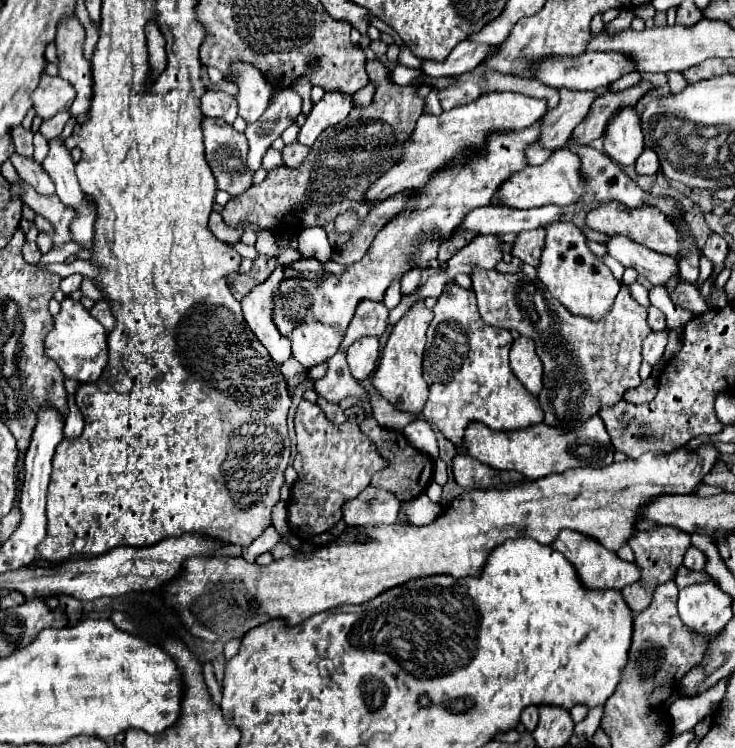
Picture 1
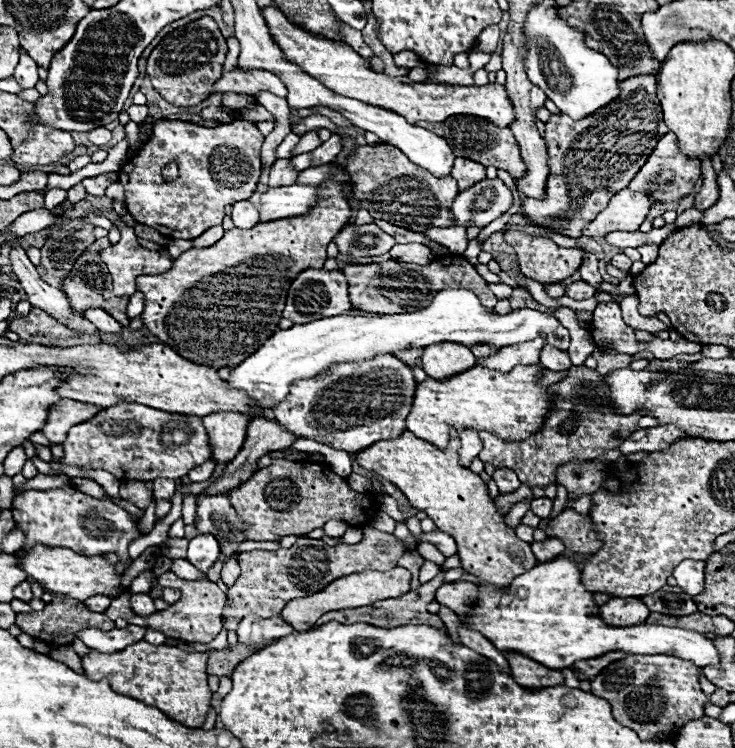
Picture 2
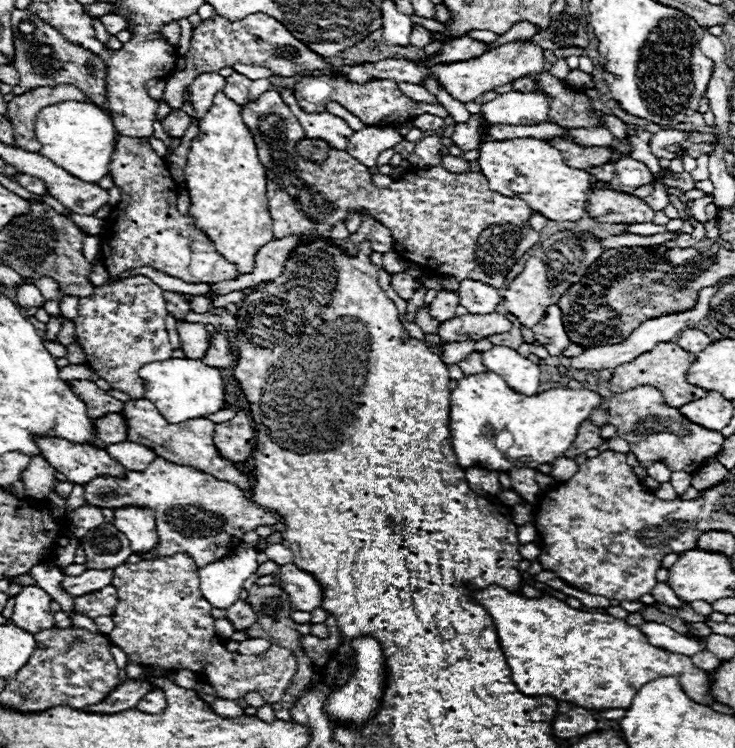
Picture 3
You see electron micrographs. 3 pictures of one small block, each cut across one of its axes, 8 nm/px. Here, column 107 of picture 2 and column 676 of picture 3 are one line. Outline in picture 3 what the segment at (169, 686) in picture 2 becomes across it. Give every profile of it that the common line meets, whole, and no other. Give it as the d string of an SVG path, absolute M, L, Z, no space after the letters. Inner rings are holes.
M496 584L472 592L472 598L490 612L512 680L518 690L528 696L546 694L586 710L626 710L644 684L674 676L690 698L702 704L712 702L704 670L696 668L688 656L654 648L646 636L642 636L640 628L626 624L626 620L604 612L576 610L564 600L546 594L540 598L526 598Z

